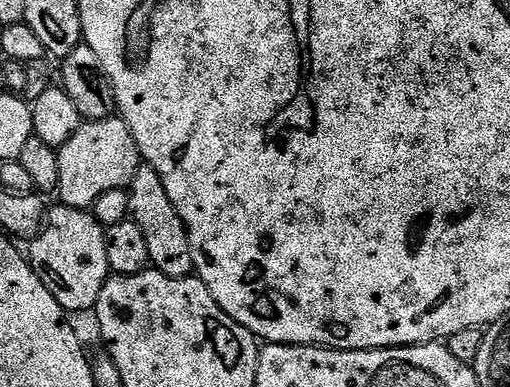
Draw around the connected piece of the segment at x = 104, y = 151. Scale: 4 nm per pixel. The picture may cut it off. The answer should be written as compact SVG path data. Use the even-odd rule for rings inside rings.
M114 114L102 120L82 123L71 138L57 149L59 182L55 189L60 203L72 208L92 209L96 200L109 190L128 189L129 183L143 166L141 151L135 138L122 120Z

